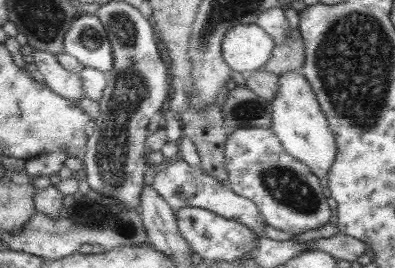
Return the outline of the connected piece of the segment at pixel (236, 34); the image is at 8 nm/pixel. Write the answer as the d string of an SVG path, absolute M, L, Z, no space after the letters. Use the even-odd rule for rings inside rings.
M234 25L222 37L222 58L230 71L245 74L260 69L274 46L273 40L258 25Z

